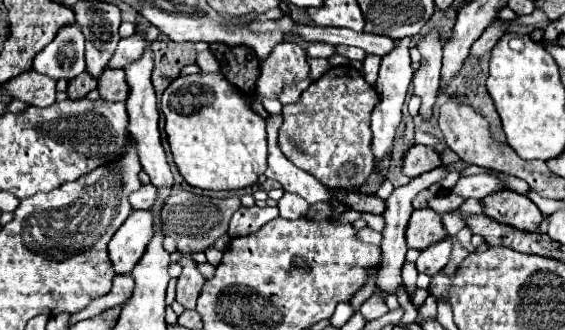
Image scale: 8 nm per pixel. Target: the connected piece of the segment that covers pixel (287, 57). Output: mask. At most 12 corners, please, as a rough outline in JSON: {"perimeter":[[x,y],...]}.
{"perimeter":[[280,43],[256,83],[256,95],[276,99],[284,81],[308,77],[306,53]]}

